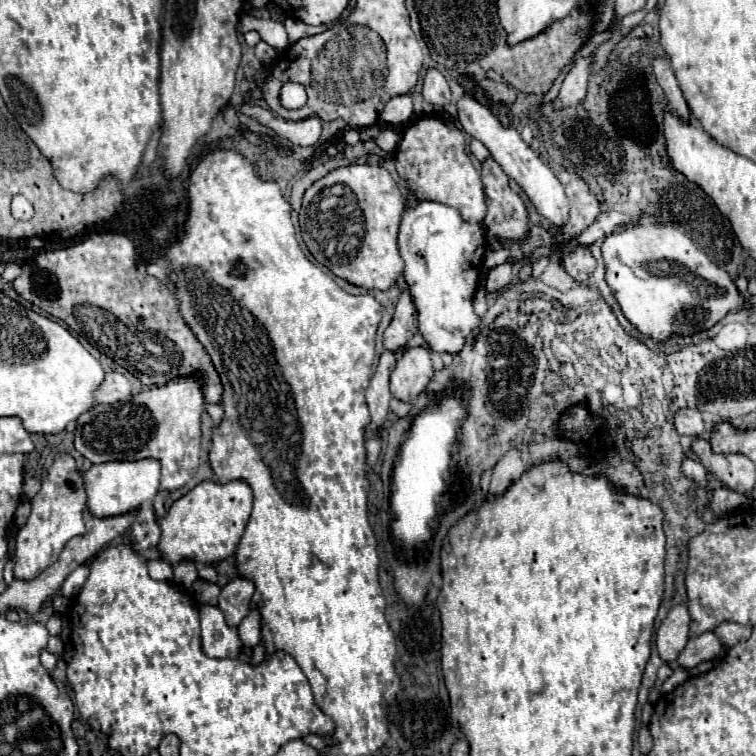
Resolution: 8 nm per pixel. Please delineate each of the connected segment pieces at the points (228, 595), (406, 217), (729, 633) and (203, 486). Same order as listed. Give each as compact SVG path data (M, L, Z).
M235 578L221 590L219 608L225 612L229 628L237 628L241 620L249 614L249 600L253 592L255 592L253 582L245 578Z
M403 188L403 194L407 198L407 206L401 218L401 228L399 228L399 254L405 262L405 282L409 286L409 292L413 296L415 308L417 308L417 324L427 340L429 348L433 352L449 352L457 354L463 344L465 336L479 326L479 316L473 312L471 300L477 290L477 278L479 278L479 268L481 260L485 256L485 232L479 224L467 224L461 214L455 208L449 208L445 204L433 202L419 198L415 206L411 206L411 190Z
M721 622L713 632L723 646L733 646L733 644L747 640L751 636L751 628L739 626L739 624L733 624L733 622Z
M213 480L197 484L183 498L173 502L167 516L161 518L161 560L175 566L191 560L195 564L217 564L231 556L243 536L253 504L253 492L247 482L233 480L217 484Z

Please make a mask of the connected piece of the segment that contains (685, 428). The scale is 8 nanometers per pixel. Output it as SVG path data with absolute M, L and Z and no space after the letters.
M689 408L679 410L675 414L675 428L683 436L699 438L703 434L703 418L697 410L689 410Z

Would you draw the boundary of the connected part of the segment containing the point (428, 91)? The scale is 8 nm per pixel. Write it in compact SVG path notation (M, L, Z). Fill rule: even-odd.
M427 70L423 80L423 98L433 106L445 106L451 102L449 86L439 70Z

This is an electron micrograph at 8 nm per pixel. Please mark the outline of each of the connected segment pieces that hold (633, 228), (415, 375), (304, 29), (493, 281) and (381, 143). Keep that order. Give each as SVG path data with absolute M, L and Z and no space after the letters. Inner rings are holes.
M643 212L637 220L625 224L605 238L603 246L603 262L605 262L605 280L621 306L625 318L655 344L667 344L673 336L693 336L697 332L713 328L725 314L739 310L743 296L737 292L735 282L729 274L713 264L695 242L685 236L675 224L659 224L653 214Z
M409 348L391 374L391 394L401 402L411 402L433 378L433 364L427 348Z
M287 18L287 20L285 20L285 30L287 30L287 34L289 34L289 42L295 44L295 42L301 40L301 38L307 38L307 36L315 36L315 34L325 32L327 26L307 26L307 24L303 24L301 20Z
M509 260L503 262L503 264L499 264L499 266L495 266L495 268L491 268L489 274L487 274L485 290L493 292L493 290L501 290L501 288L509 286L509 282L511 282L511 274L513 274L513 266L511 266Z
M387 128L387 130L383 130L379 136L377 136L377 146L383 150L383 152L387 152L387 154L391 154L395 148L397 148L397 142L399 142L399 136L391 130L391 128Z

